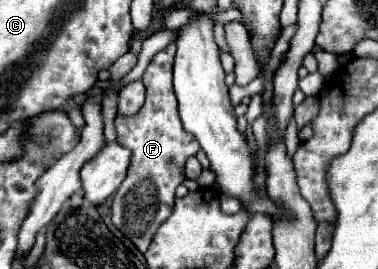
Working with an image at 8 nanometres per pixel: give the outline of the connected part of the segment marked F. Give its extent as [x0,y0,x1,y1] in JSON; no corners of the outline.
[112,44,200,252]

